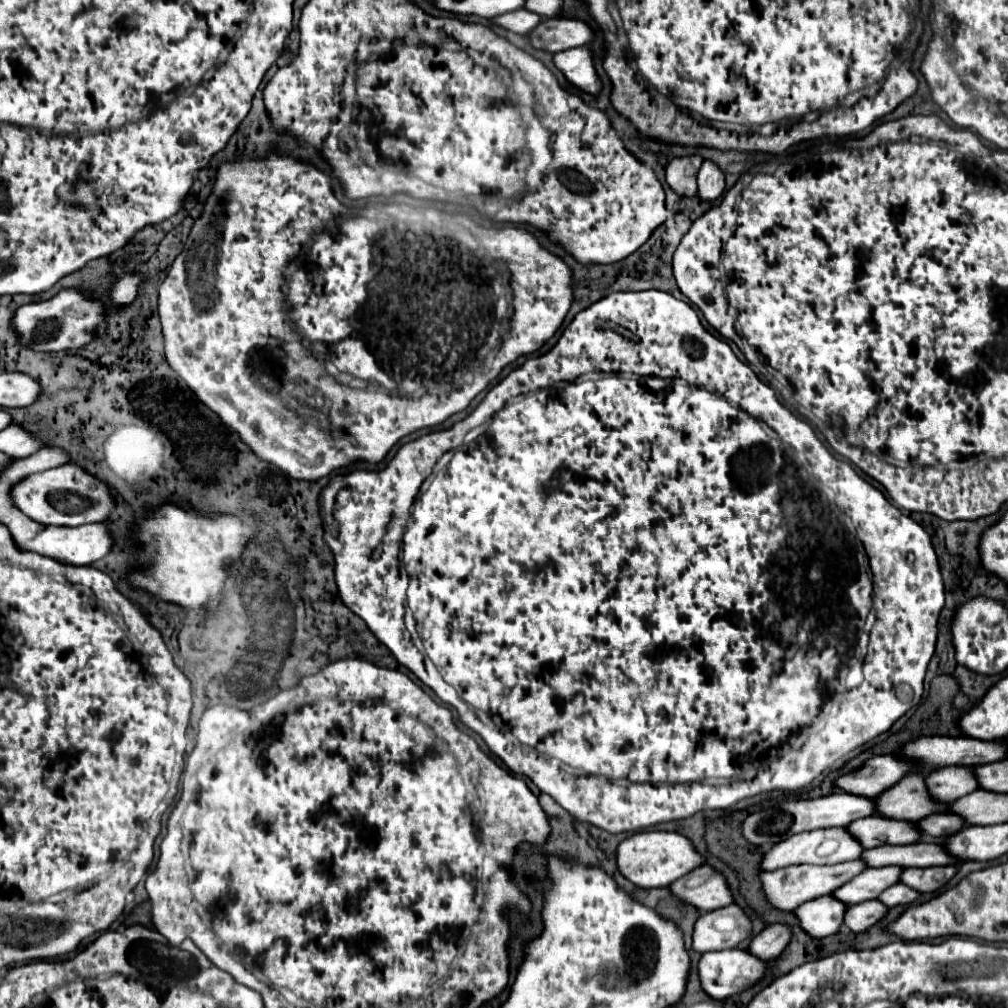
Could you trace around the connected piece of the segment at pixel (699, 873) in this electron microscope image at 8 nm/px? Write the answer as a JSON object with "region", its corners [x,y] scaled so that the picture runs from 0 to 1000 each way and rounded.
{"region":[[[701,856],[672,872],[664,878],[664,882],[680,896],[689,898],[693,904],[707,904],[727,896],[727,886],[721,872]]]}

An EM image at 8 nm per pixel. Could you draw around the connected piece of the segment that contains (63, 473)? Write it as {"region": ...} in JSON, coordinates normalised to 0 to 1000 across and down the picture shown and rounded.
{"region":[[[74,459],[29,471],[13,483],[11,491],[15,495],[15,501],[25,507],[25,511],[43,521],[76,523],[84,519],[100,519],[116,501],[108,481],[92,471],[84,471],[84,467],[80,467],[80,463]]]}

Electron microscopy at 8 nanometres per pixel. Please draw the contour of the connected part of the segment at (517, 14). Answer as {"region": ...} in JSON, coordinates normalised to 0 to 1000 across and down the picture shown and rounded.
{"region":[[[513,9],[513,11],[507,11],[507,13],[501,13],[501,15],[491,17],[489,23],[491,25],[497,25],[497,27],[509,31],[509,33],[523,35],[525,31],[529,31],[537,23],[537,17],[533,17],[533,13],[529,13],[529,11]]]}

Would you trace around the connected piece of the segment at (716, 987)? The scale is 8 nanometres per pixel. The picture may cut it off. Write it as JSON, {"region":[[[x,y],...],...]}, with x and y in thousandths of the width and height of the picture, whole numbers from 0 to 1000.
{"region":[[[719,941],[699,945],[693,953],[693,969],[701,987],[721,991],[751,977],[763,961],[763,955],[743,947],[739,941]]]}

